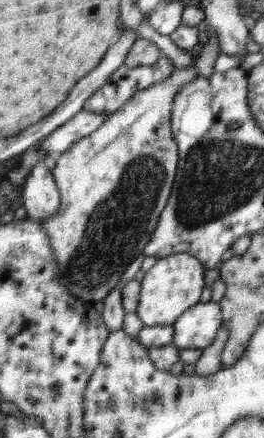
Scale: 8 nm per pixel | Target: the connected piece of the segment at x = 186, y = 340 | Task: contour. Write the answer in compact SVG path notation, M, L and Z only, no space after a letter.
M199 302L198 306L190 307L185 314L173 324L174 327L174 341L178 349L183 348L199 348L203 349L209 347L215 339L216 333L219 331L221 324L221 308L218 302Z

